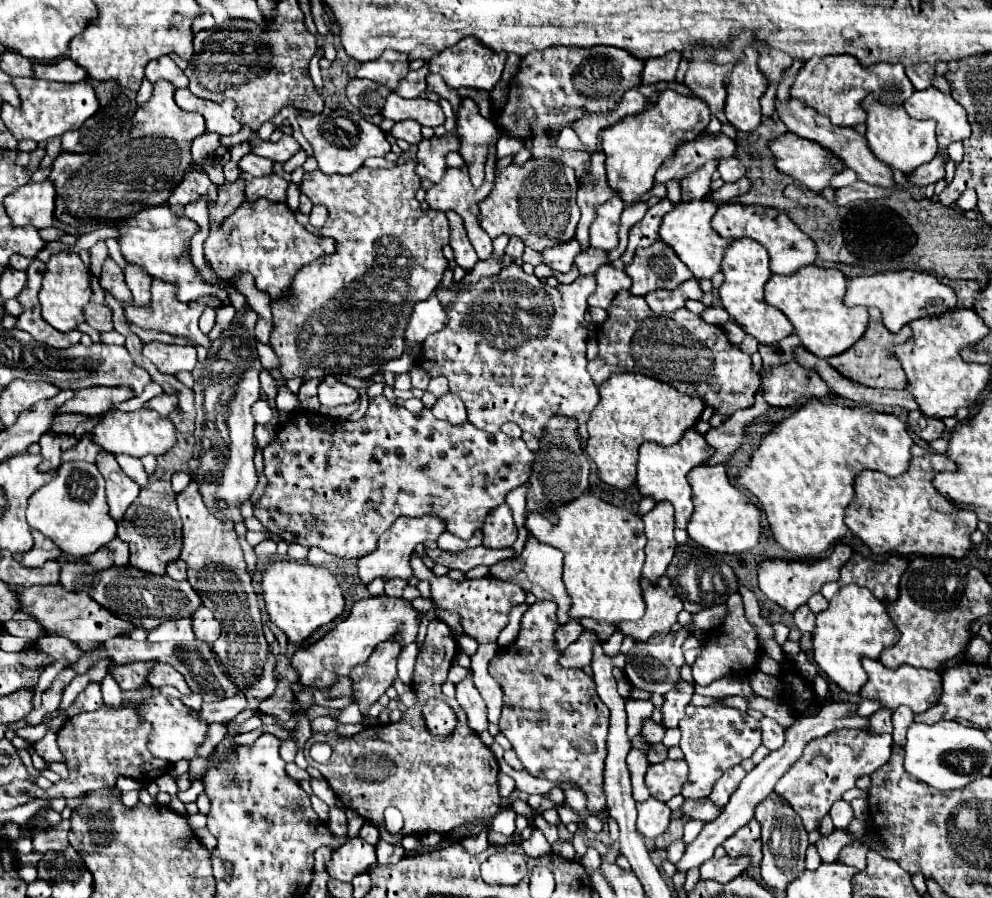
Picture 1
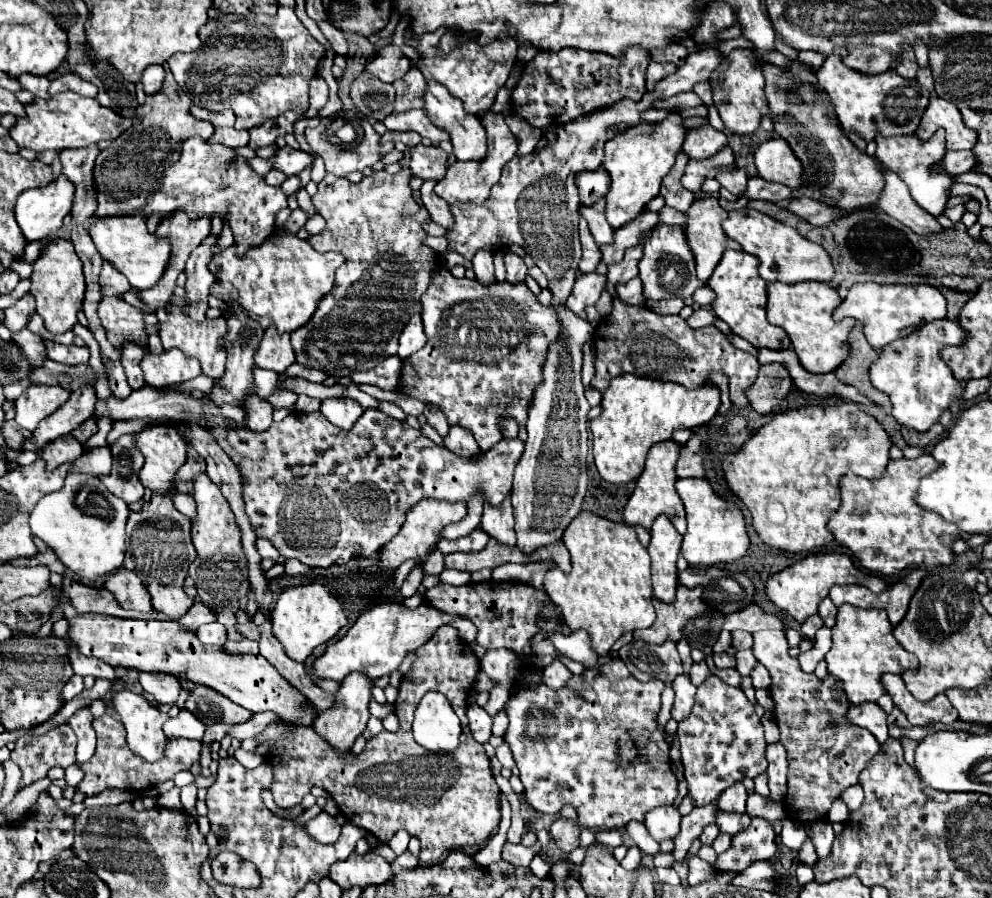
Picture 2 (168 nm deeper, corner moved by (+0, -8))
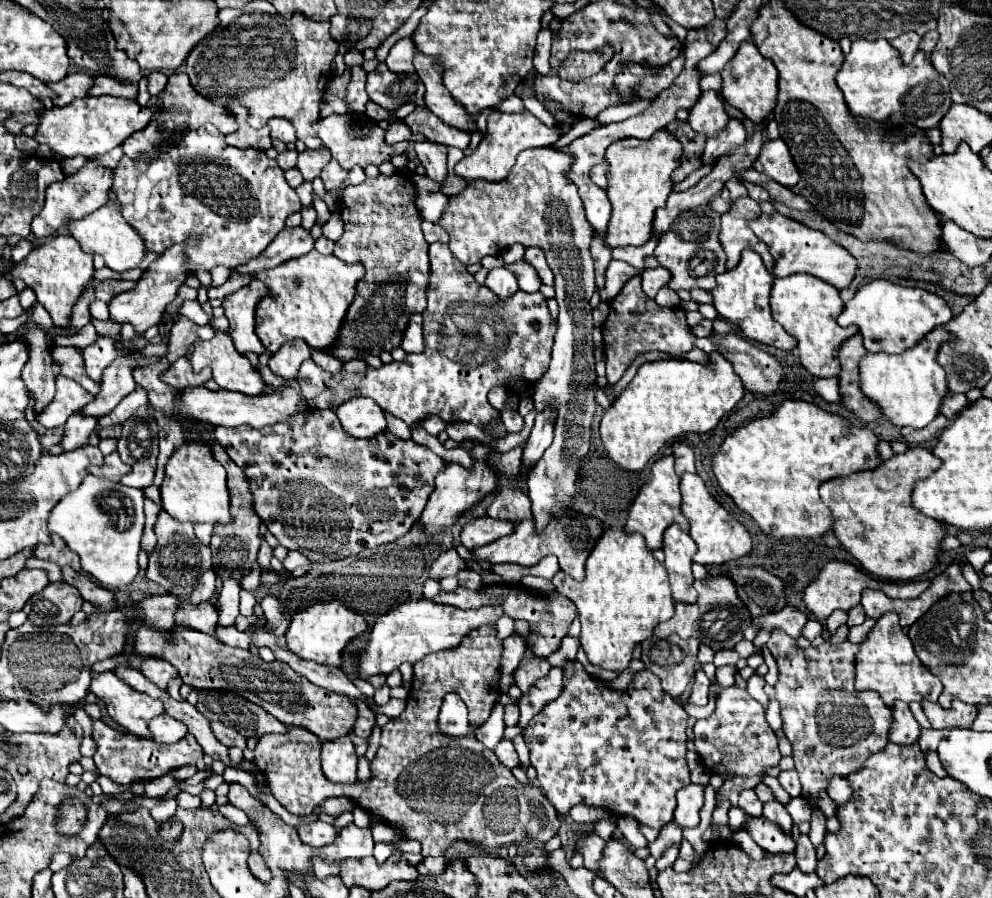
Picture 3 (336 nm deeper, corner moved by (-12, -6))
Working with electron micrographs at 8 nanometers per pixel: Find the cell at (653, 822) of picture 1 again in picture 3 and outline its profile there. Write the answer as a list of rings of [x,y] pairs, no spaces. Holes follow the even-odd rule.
[[[689,784],[677,792],[675,822],[679,828],[695,828],[699,824],[699,810],[703,806],[703,786]]]

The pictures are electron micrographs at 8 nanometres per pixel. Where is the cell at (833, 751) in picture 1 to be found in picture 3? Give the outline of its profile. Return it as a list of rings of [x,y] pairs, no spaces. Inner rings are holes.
[[[773,630],[767,642],[773,654],[779,680],[775,684],[777,700],[781,704],[783,732],[793,746],[795,770],[803,786],[803,798],[819,804],[819,792],[825,792],[833,776],[847,778],[859,772],[865,760],[885,748],[887,732],[891,728],[891,710],[881,702],[875,692],[855,690],[853,662],[857,654],[857,644],[829,644],[801,650],[789,634]],[[829,742],[855,742],[851,746],[833,746]]]

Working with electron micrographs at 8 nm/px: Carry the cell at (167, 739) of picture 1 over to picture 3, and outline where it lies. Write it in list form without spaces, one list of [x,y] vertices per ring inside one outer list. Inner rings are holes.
[[[105,672],[93,678],[91,692],[97,694],[99,700],[103,700],[109,716],[119,726],[143,738],[149,738],[149,720],[165,712],[159,700],[135,692],[113,672]]]

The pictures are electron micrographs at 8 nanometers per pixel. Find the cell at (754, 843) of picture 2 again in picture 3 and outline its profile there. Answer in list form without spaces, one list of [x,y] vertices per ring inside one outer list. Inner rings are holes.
[[[769,802],[769,804],[765,804],[763,816],[765,816],[767,820],[771,820],[773,824],[777,824],[783,832],[791,832],[793,820],[791,820],[791,816],[787,814],[787,810],[785,810],[783,804],[779,804],[779,802]]]

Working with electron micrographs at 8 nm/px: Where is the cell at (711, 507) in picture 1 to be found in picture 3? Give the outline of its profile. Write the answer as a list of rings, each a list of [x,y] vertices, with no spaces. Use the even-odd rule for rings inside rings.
[[[683,474],[681,478],[681,494],[683,494],[683,502],[681,502],[681,510],[683,514],[689,518],[691,522],[691,538],[697,542],[697,552],[693,556],[695,562],[699,564],[723,564],[723,562],[729,562],[729,560],[737,560],[745,554],[751,552],[751,534],[749,530],[737,522],[711,494],[709,490],[705,488],[701,476],[697,474]]]

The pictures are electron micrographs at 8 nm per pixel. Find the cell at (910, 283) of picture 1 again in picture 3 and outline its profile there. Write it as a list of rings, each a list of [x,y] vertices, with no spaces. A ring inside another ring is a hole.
[[[877,278],[855,292],[855,296],[845,304],[845,310],[839,314],[837,322],[841,326],[857,324],[867,352],[899,354],[913,348],[913,344],[917,344],[917,340],[921,340],[921,336],[929,334],[933,328],[945,326],[951,318],[953,312],[941,296],[923,288],[907,288]]]

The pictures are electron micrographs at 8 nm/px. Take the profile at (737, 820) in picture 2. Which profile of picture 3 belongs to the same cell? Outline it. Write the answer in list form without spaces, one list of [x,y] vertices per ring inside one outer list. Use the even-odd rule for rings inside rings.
[[[749,816],[749,820],[745,822],[745,830],[767,852],[781,854],[781,852],[793,852],[795,850],[795,842],[791,840],[791,836],[783,834],[781,828],[777,828],[777,824],[765,820],[763,816],[759,816],[759,818]]]

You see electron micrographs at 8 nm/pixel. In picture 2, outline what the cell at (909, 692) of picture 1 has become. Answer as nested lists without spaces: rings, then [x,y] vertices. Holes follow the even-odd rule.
[[[885,674],[885,688],[891,694],[895,706],[903,710],[903,714],[913,726],[927,726],[931,722],[951,724],[959,718],[957,710],[951,706],[945,694],[939,694],[937,698],[933,698],[933,702],[919,702],[905,688],[905,682],[901,676]]]

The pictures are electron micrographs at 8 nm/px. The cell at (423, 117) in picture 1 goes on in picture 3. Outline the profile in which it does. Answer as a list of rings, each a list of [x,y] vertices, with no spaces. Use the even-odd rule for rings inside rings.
[[[417,106],[415,112],[405,118],[405,124],[411,128],[413,134],[421,132],[431,142],[441,142],[445,146],[455,146],[455,148],[461,148],[461,150],[465,150],[469,146],[469,134],[467,132],[443,124],[425,106]]]

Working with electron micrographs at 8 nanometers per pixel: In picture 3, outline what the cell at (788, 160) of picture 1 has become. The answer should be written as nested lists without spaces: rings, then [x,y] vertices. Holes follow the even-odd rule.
[[[767,140],[761,148],[759,158],[755,160],[753,168],[771,180],[791,188],[799,180],[797,166],[793,164],[793,158],[789,156],[789,148],[783,144],[783,140]]]

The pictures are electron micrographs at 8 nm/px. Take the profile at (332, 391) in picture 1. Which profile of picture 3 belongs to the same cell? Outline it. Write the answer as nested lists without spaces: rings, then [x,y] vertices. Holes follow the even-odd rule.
[[[371,398],[347,400],[341,408],[335,408],[335,412],[345,432],[357,438],[371,438],[387,428],[383,410]]]

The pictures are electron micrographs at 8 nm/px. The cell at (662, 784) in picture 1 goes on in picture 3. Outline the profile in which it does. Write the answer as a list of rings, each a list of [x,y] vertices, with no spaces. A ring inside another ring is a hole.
[[[578,662],[564,666],[563,672],[565,688],[559,698],[533,716],[523,734],[543,794],[555,806],[557,814],[567,814],[575,804],[587,804],[607,808],[619,816],[631,816],[639,824],[659,830],[673,820],[677,790],[689,784],[685,762],[687,712],[661,690],[661,680],[649,670],[635,672],[633,682],[625,690],[607,688],[601,680],[587,674]]]

